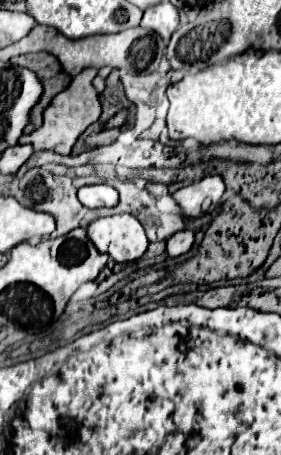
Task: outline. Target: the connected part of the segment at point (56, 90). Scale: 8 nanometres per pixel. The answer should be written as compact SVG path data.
M36 52L36 54L18 56L18 58L16 58L16 64L34 70L34 72L40 76L42 84L44 84L44 94L42 94L40 102L34 106L34 110L32 110L32 114L30 114L30 124L28 124L26 130L24 130L24 132L32 132L32 130L40 128L44 108L48 108L48 104L52 102L52 98L54 98L56 94L60 94L60 92L70 84L72 78L62 72L60 62L56 60L56 56L52 56L52 54L48 54L48 52Z

